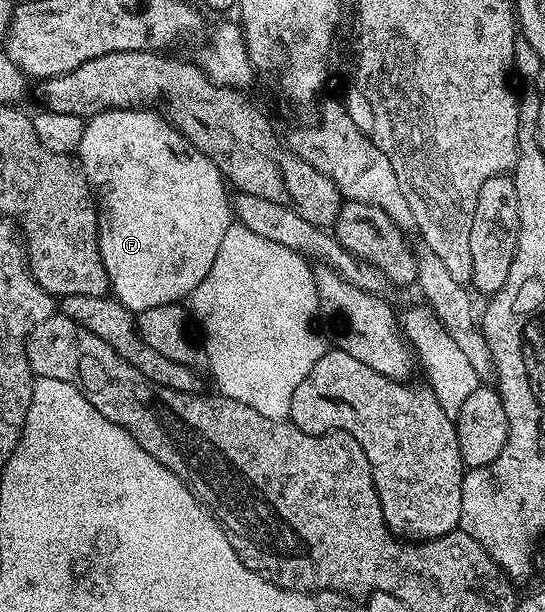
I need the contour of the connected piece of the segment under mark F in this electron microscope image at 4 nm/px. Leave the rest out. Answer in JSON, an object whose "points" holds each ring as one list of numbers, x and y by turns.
{"points":[[131,108,128,110,105,110,94,115,87,121,84,128,84,140,80,140,80,148,76,155,77,161,86,174,86,179,91,184,93,193,96,195,97,205,102,209,98,246,102,262,105,264,106,274,110,277,113,297,135,312,156,308,160,304,178,302,185,294,186,297,193,295,200,280,204,280,204,276,208,276,208,268,212,268,212,260,216,260,216,252,220,252,220,240,224,240,224,232,228,232,228,228,232,225,232,202,228,194,226,198,228,186,224,181,222,171,207,154,200,152,175,126,170,125,161,113,158,115,153,114,154,112,150,108]]}

